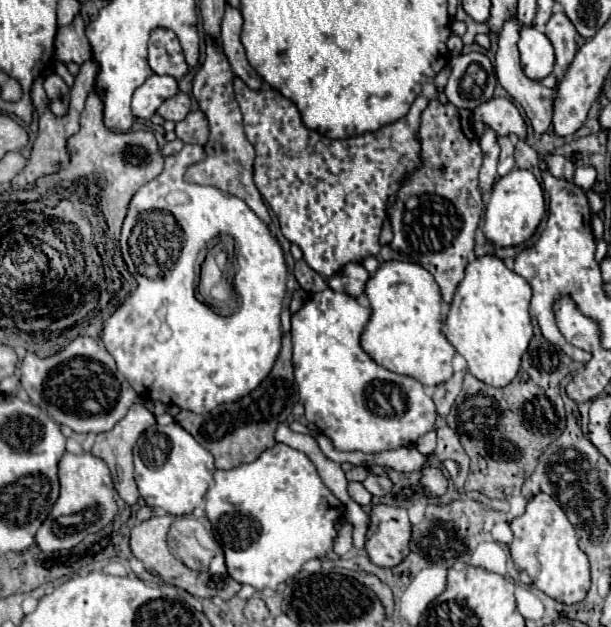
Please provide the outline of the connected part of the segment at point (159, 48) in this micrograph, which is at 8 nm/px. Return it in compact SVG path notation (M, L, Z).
M158 27L150 33L148 61L156 75L170 75L180 81L188 73L188 65L184 61L178 37L170 29Z

